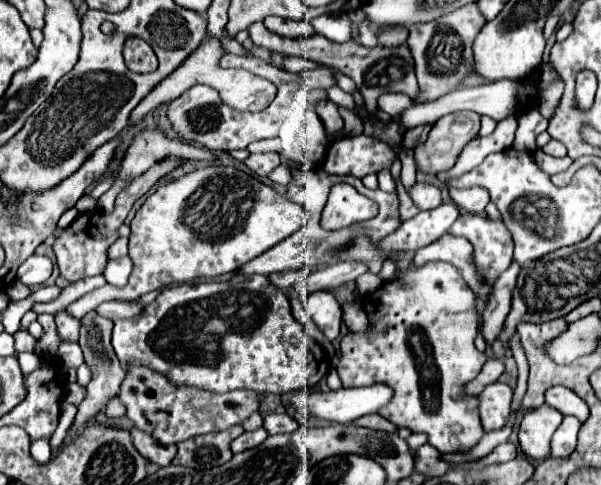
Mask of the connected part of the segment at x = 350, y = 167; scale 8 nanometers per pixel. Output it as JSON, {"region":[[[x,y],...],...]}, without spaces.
{"region":[[[359,134],[333,140],[331,146],[327,146],[321,168],[331,174],[353,174],[363,178],[389,170],[393,160],[395,152],[385,142]]]}

